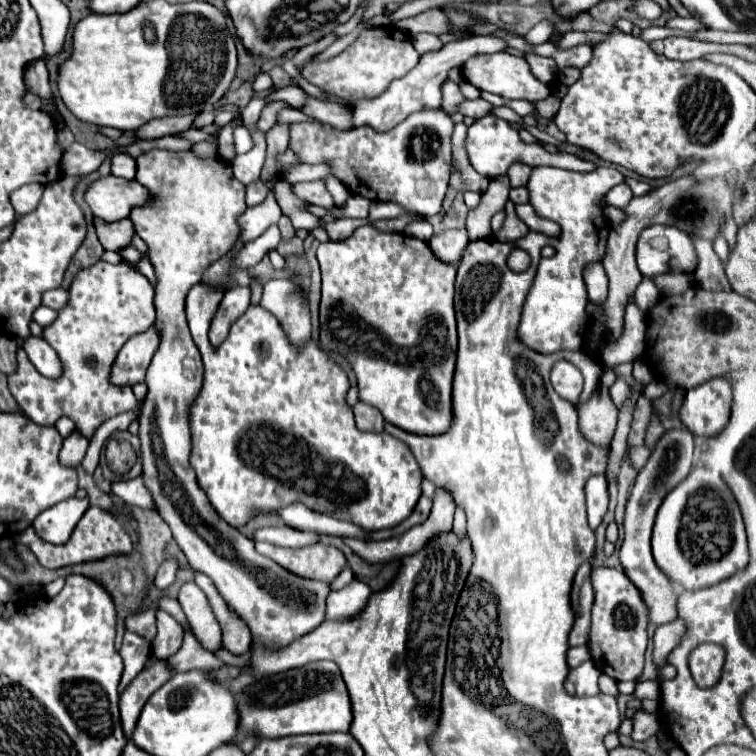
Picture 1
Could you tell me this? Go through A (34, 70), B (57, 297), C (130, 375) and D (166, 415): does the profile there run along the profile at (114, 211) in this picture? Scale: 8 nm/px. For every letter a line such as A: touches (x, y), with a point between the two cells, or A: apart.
A: apart
B: apart
C: apart
D: touches (147, 189)

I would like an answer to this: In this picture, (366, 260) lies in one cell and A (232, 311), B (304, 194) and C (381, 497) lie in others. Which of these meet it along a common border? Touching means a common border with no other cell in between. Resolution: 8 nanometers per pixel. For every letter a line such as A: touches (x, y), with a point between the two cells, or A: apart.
A: apart
B: apart
C: touches (324, 347)

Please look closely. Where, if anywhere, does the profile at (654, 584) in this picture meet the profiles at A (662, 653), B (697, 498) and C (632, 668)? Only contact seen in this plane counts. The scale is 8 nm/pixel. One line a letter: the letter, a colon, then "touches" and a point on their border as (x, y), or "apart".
A: touches (667, 623)
B: touches (651, 534)
C: touches (640, 593)

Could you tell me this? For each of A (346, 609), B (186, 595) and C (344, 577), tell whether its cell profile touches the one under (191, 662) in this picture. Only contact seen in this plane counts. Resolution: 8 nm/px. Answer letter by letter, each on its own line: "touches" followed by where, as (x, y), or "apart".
A: apart
B: touches (199, 642)
C: apart

